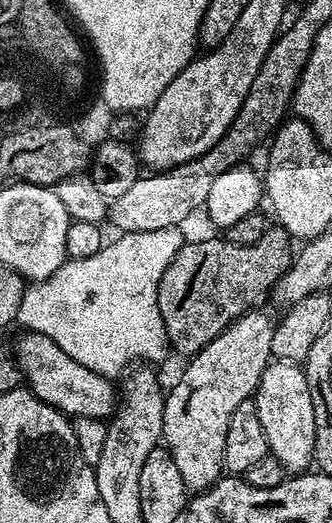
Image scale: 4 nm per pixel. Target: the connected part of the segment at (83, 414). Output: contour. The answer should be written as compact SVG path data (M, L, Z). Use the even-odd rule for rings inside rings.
M29 332L23 333L22 336L18 346L16 345L18 369L22 371L22 377L28 383L30 391L40 400L44 400L44 404L61 410L63 414L73 416L75 419L106 420L113 415L120 398L111 379L77 363L48 336Z

